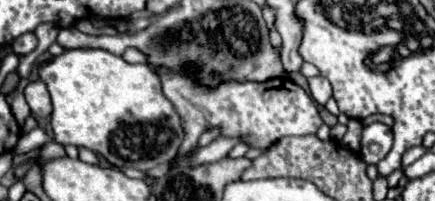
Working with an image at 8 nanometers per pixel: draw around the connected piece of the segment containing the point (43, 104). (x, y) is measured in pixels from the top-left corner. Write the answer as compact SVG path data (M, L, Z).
M42 81L28 83L28 87L24 89L24 95L34 117L48 117L52 113L52 101Z

